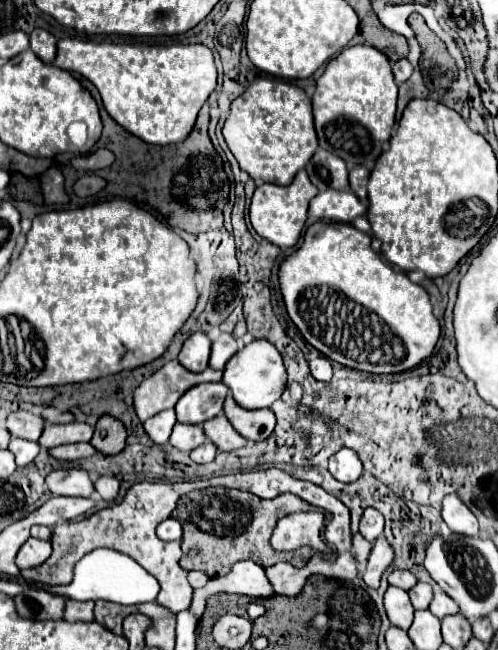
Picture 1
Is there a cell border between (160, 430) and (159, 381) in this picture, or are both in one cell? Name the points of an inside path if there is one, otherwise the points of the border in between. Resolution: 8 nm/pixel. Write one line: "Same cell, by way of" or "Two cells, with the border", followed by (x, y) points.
Two cells, with the border (142, 422), (145, 422), (147, 419), (150, 419), (151, 417), (154, 417), (155, 415), (157, 415), (157, 413), (162, 413), (167, 409), (175, 408)

